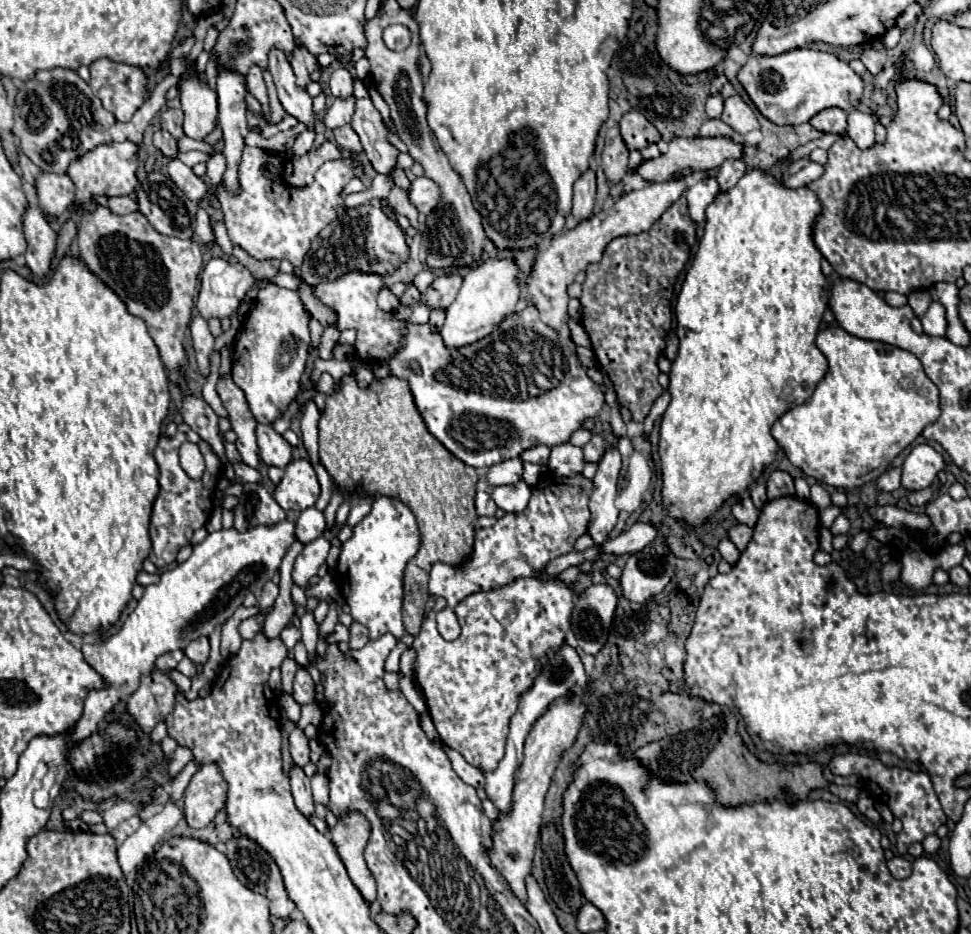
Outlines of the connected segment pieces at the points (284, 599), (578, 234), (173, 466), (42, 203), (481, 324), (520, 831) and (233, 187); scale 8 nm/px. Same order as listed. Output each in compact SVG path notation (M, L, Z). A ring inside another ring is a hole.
M294 541L290 545L290 549L286 551L284 559L282 559L282 565L280 565L280 595L276 597L270 613L266 615L266 623L264 623L264 633L266 637L278 637L280 631L292 621L294 613L296 613L296 607L294 607L294 601L290 597L290 589L292 589L292 565L294 565L294 559L298 557L298 553L302 553L302 543L300 541Z
M682 177L682 179L674 179L674 181L666 181L666 183L652 183L650 187L640 189L640 191L624 193L612 207L596 213L594 217L590 217L590 221L582 221L582 225L576 225L574 229L564 231L558 237L554 237L550 241L550 245L546 249L538 251L534 257L532 271L522 285L524 299L528 299L538 309L540 319L546 325L556 329L558 333L564 333L566 325L568 325L568 301L570 301L566 289L568 289L568 285L574 283L576 273L584 271L586 265L590 265L590 263L598 263L602 259L606 245L614 237L644 233L646 229L650 229L650 225L654 225L654 221L674 201L678 201L678 197L684 193L686 187L688 187L686 177Z
M186 423L178 425L178 431L176 431L174 437L160 435L158 445L154 449L154 457L156 457L156 463L160 467L160 493L158 493L154 509L152 509L152 523L150 523L152 553L150 553L150 561L160 569L160 567L174 563L178 551L184 545L190 543L194 531L206 525L206 521L212 513L212 493L214 493L218 479L224 473L224 465L222 465L220 457L212 451L212 447L196 431L192 431ZM186 441L196 443L200 447L202 455L204 455L206 469L204 469L200 479L190 479L178 463L178 449Z
M40 173L36 177L38 207L48 217L60 217L74 201L74 183L68 175Z
M488 259L472 269L460 287L456 301L446 309L446 321L440 329L442 341L450 349L460 349L480 341L482 337L490 335L500 323L514 313L516 301L520 299L520 285L518 285L518 267L506 259Z
M586 693L574 695L570 701L558 699L550 709L536 721L530 735L524 743L524 757L520 767L516 769L516 783L512 791L512 807L508 813L498 813L498 819L492 823L492 845L488 849L488 857L492 865L500 871L500 875L508 881L512 893L526 903L526 877L532 869L532 857L540 833L542 823L542 807L544 797L552 779L552 773L560 761L560 755L574 743L578 729L582 725L582 713L586 711L584 703Z
M222 69L218 73L218 121L222 125L222 131L224 131L224 149L222 149L222 155L226 157L226 173L222 175L222 181L220 185L230 193L230 195L236 195L240 191L240 183L238 183L238 165L240 165L240 157L242 157L242 151L246 147L244 143L244 137L250 133L250 127L246 123L246 103L244 103L244 93L246 93L246 87L242 83L242 77L238 73L230 73L228 69Z

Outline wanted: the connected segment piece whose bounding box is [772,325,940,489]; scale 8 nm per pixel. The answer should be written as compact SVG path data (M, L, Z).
M838 325L822 329L816 337L816 345L830 363L828 373L818 383L816 391L808 401L786 411L774 423L772 435L780 443L788 459L806 475L838 489L852 489L858 477L878 469L884 463L890 463L922 433L926 425L938 419L938 387L928 379L922 369L922 363L918 361L918 357L912 357L912 353L900 351L894 345L886 345L880 341L866 341L854 337Z

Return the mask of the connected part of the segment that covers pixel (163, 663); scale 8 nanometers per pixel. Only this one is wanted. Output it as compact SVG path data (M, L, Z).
M180 651L180 658L178 654L167 652L162 655L162 657L158 657L158 661L156 661L156 667L160 669L160 671L164 671L164 669L174 669L176 665L178 665L179 661L183 658L183 653Z

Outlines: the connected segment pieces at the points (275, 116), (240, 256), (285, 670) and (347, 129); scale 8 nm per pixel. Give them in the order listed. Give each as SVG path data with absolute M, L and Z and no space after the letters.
M264 69L262 72L268 89L267 91L269 96L270 112L271 112L270 124L275 125L278 124L285 117L286 113L278 99L276 87L274 85L269 70Z
M234 245L234 257L238 261L242 261L252 273L254 277L274 277L278 273L278 265L280 261L278 259L266 259L266 261L256 261L254 257L250 257L242 247Z
M286 657L284 659L284 663L282 663L282 687L284 687L284 693L292 693L292 681L294 681L294 675L296 675L296 671L298 671L298 663L294 661L294 659L290 659L290 657Z
M344 125L340 129L334 131L334 137L336 137L336 143L342 151L348 151L352 155L358 155L362 153L362 145L360 145L360 137L356 135L356 131L350 127L350 125Z

